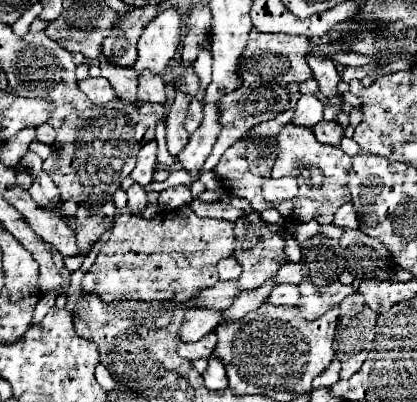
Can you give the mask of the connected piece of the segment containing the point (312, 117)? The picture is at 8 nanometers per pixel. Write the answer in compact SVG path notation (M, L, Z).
M304 94L296 102L296 114L292 122L302 126L314 126L318 124L318 120L322 120L322 108L322 102L314 94Z

